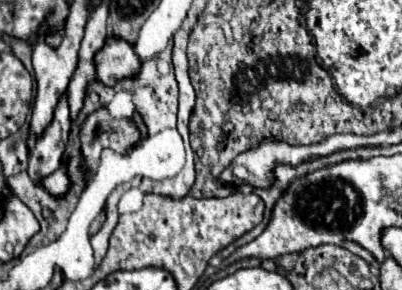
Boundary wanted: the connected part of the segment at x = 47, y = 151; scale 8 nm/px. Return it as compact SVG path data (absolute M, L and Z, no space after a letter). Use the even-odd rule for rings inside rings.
M64 94L58 102L52 124L38 138L28 160L28 174L36 186L42 186L42 180L50 176L62 164L68 132L70 132L70 110L68 110L66 94Z

